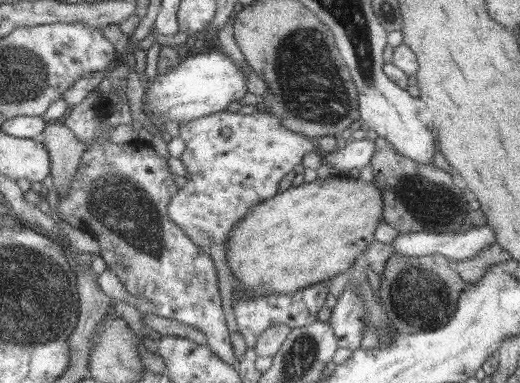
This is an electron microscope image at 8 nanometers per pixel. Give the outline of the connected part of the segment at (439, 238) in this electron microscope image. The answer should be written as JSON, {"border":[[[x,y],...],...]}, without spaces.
{"border":[[[471,225],[467,231],[455,235],[425,231],[398,234],[390,247],[394,255],[405,258],[439,255],[456,262],[473,258],[493,242],[494,234],[489,226]]]}

